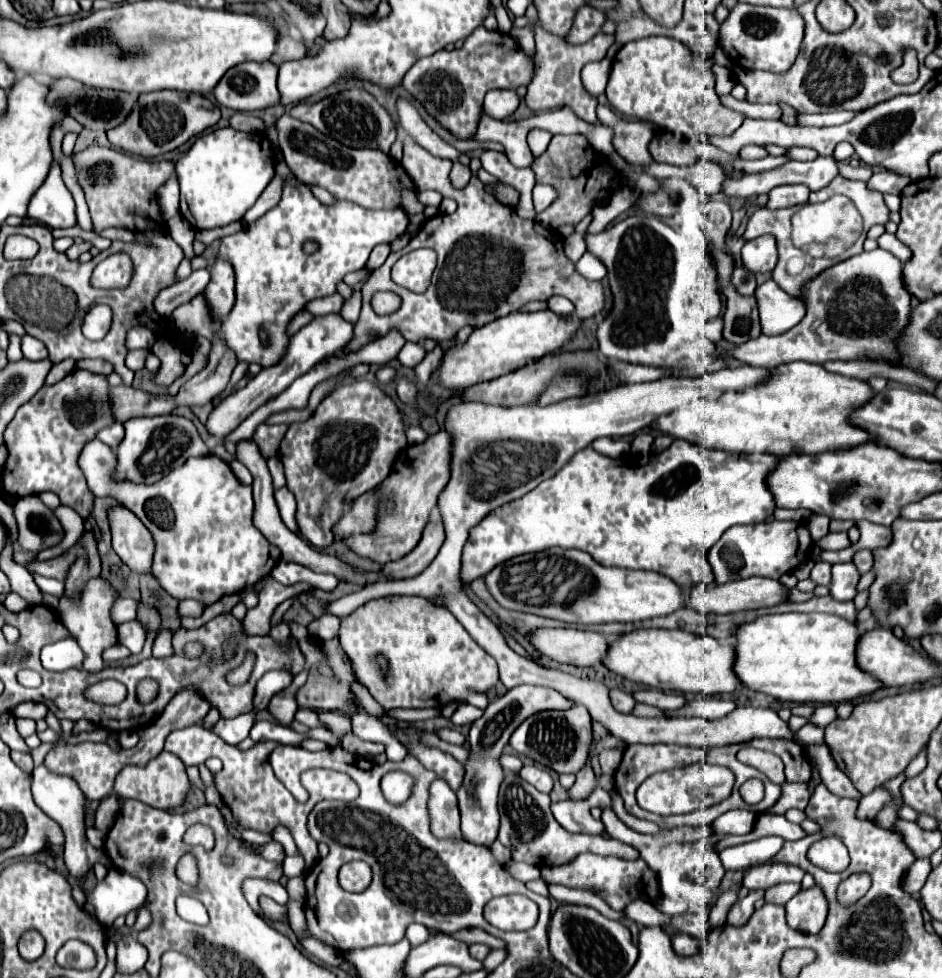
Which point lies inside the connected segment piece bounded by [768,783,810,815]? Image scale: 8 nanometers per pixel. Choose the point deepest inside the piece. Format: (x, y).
(797, 795)

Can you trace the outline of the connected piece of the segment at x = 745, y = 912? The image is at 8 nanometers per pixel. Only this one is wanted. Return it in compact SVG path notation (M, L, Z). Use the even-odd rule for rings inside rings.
M750 893L746 899L736 903L728 913L728 925L734 925L734 927L744 925L750 919L750 915L754 913L754 901L762 899L762 897L764 897L764 893Z

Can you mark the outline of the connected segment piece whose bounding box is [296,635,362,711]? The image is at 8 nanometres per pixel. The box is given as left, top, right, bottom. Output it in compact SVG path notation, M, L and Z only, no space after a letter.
M308 635L308 643L312 643L316 649L320 649L324 653L324 665L332 669L332 677L326 677L326 675L320 675L316 669L310 669L308 673L308 681L304 683L304 687L298 689L296 693L296 701L300 707L318 707L318 709L324 709L324 711L332 711L332 709L356 709L360 707L360 699L354 695L352 691L352 683L358 683L356 675L354 675L354 669L352 669L352 661L348 659L348 655L344 653L342 645L340 645L340 639L338 635L334 639L318 639L318 637L310 637Z

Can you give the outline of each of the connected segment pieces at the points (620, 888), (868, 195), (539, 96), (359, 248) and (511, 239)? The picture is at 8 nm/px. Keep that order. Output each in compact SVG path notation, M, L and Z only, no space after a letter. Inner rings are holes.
M582 853L574 857L572 861L564 865L544 865L540 867L540 875L546 883L560 883L574 889L594 889L598 895L614 909L624 911L630 901L642 899L642 901L658 901L660 897L660 885L654 875L654 871L646 865L646 861L624 861L618 857L604 857L596 853Z
M840 175L836 179L832 179L826 188L811 192L806 203L822 203L822 201L834 197L835 194L846 195L860 211L863 230L860 237L852 245L855 246L855 255L860 254L863 252L863 244L870 227L876 224L885 224L888 221L888 207L884 205L882 193L868 189L866 183L862 183L862 181L850 181L850 179L844 179Z
M540 21L536 23L536 75L532 79L532 83L528 85L528 93L524 97L526 105L534 111L548 111L556 107L570 107L580 119L588 121L588 123L596 123L596 105L598 101L594 99L594 95L588 95L588 91L578 85L572 85L572 59L576 59L576 55L606 55L606 51L610 49L610 45L614 43L612 35L604 35L598 33L594 35L588 43L584 45L568 45L562 37L552 37L548 31L542 29Z
M294 179L286 181L282 201L274 209L236 235L222 239L220 257L230 259L236 271L236 303L218 335L226 339L228 347L238 355L238 361L260 363L262 367L278 363L288 347L288 321L308 301L336 293L336 283L346 273L360 271L376 245L392 243L404 235L406 227L408 217L404 217L404 211L374 211L350 201L324 205L306 185ZM308 239L320 243L314 255L306 255L302 249ZM262 329L268 335L268 345L260 339Z
M410 135L404 137L404 157L400 165L412 177L418 191L435 190L446 197L460 199L460 205L452 215L428 219L404 249L390 253L384 265L370 273L368 281L362 285L360 319L354 325L354 337L344 347L344 353L354 353L392 329L398 329L406 341L414 343L420 343L426 337L450 341L464 325L486 325L488 321L518 311L528 301L548 301L552 295L568 297L580 319L592 317L602 309L604 293L600 281L588 281L576 273L574 263L564 255L564 237L558 231L546 229L532 219L520 219L512 207L498 203L476 175L464 189L456 189L450 181L452 161L430 155ZM418 247L430 247L438 253L432 285L424 293L412 293L390 279L392 265ZM376 291L398 293L402 297L402 307L392 315L376 315L370 307L370 299Z

